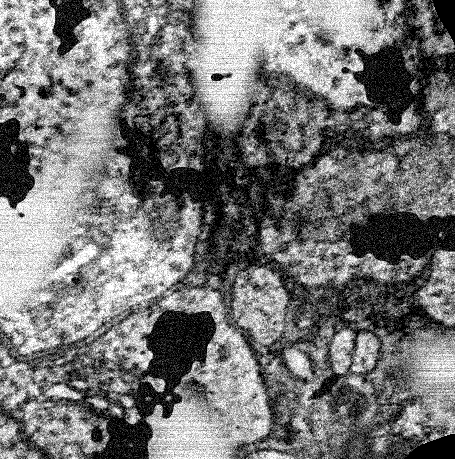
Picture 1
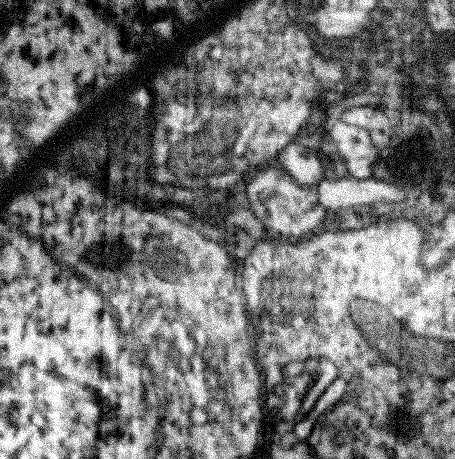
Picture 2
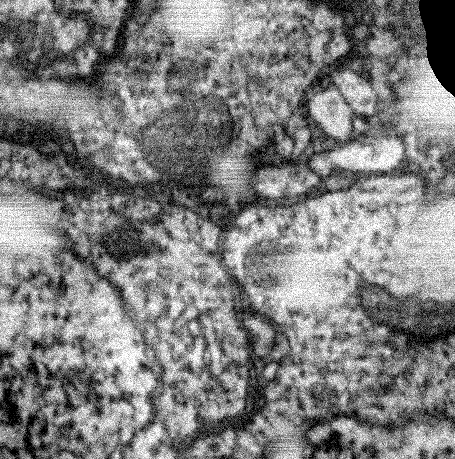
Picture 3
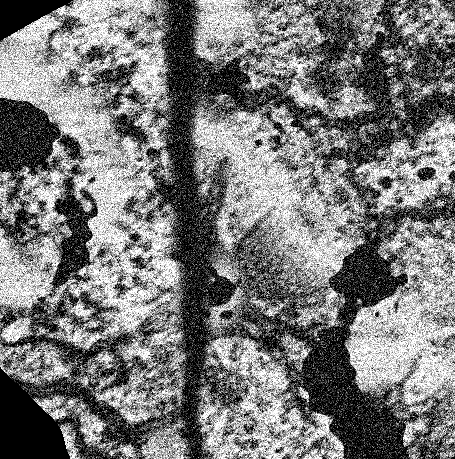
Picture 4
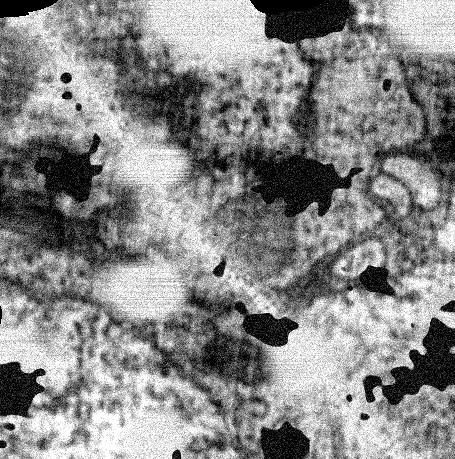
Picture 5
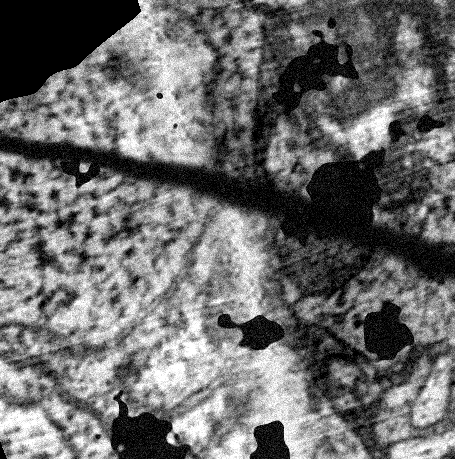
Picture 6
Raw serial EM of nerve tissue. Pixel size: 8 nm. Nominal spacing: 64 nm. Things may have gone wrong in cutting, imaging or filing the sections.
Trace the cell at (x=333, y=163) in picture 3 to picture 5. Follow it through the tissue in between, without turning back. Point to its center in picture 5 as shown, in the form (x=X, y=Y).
(x=451, y=236)

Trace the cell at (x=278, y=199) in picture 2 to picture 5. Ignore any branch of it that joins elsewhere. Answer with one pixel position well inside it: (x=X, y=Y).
(x=367, y=258)

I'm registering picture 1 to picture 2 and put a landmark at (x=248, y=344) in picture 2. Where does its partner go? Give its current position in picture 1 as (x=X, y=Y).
(x=121, y=314)

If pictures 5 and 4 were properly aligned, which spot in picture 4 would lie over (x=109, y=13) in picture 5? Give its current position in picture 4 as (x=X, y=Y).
(x=423, y=9)

